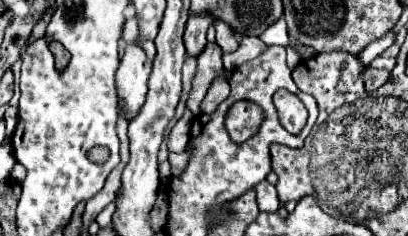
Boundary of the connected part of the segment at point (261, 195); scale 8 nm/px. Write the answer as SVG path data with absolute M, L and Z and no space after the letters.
M269 182L257 184L255 192L257 192L257 206L261 212L277 212L279 210L281 202L277 198L277 190L273 184L269 184Z

